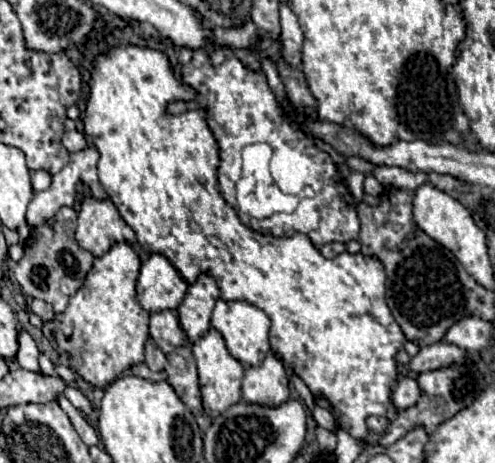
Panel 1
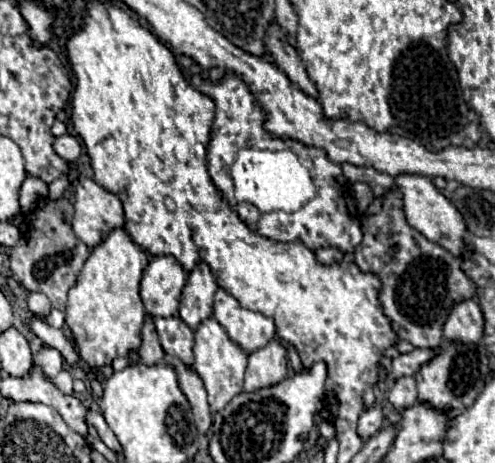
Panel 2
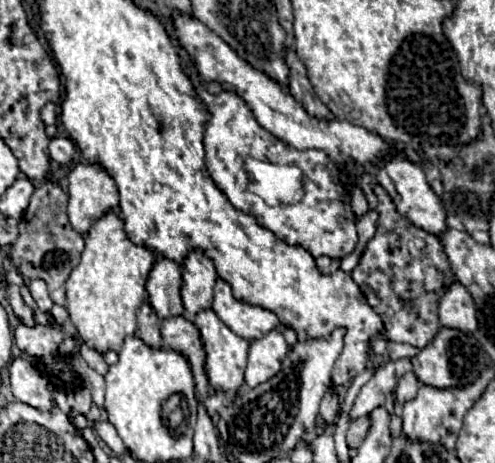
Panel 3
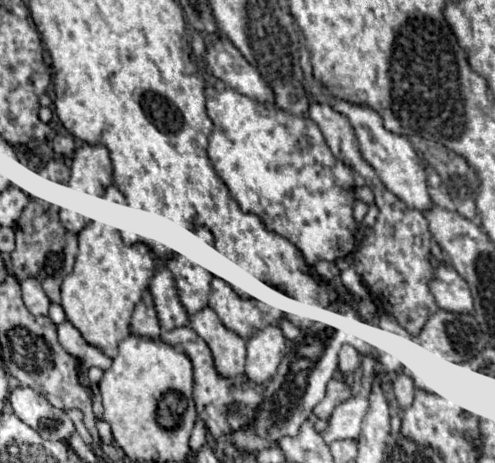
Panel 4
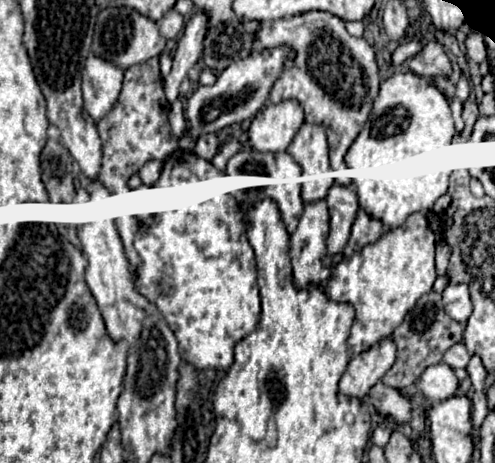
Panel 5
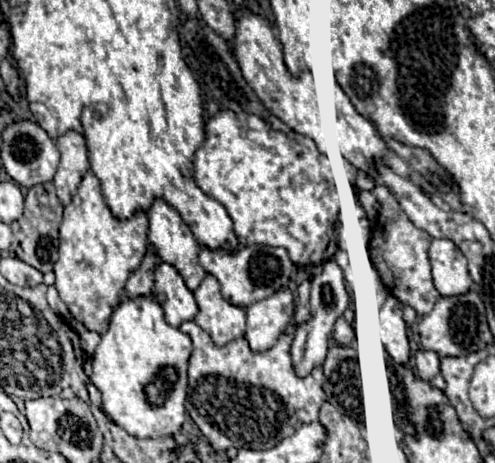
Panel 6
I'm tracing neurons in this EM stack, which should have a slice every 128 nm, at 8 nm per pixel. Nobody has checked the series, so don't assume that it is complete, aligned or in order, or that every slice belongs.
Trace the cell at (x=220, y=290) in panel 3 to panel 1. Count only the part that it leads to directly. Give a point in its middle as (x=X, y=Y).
(x=247, y=330)

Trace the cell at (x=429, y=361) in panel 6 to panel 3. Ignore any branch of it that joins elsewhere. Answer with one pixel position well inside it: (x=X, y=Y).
(x=407, y=389)

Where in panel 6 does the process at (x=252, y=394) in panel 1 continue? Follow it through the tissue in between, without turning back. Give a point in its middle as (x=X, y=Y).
(x=266, y=320)

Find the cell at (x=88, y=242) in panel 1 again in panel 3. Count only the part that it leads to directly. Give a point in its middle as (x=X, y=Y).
(x=91, y=191)

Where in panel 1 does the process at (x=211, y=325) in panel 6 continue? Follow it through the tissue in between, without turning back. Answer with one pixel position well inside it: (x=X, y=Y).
(x=220, y=375)

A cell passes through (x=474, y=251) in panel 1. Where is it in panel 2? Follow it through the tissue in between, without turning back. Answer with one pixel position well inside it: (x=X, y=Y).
(x=428, y=211)

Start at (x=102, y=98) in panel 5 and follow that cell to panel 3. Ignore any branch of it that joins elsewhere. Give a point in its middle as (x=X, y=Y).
(x=457, y=309)

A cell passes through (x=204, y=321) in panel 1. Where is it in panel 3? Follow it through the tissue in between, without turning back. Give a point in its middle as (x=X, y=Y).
(x=198, y=274)

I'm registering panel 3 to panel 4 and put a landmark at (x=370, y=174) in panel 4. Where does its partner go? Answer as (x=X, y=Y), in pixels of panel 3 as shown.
(x=367, y=181)

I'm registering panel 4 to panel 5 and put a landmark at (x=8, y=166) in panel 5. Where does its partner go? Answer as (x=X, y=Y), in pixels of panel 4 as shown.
(x=489, y=157)

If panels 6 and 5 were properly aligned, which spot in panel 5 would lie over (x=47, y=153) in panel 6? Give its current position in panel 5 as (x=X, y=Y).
(x=378, y=401)

